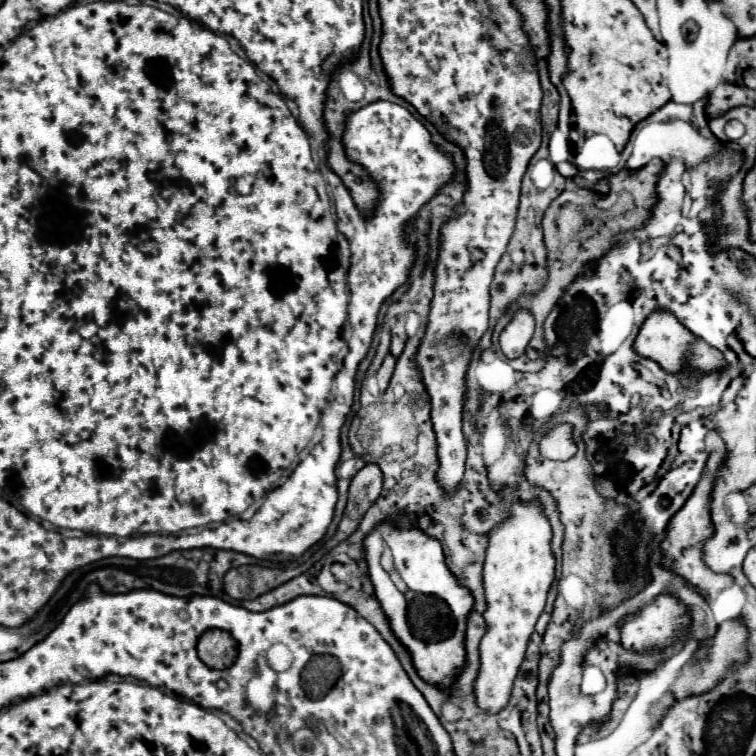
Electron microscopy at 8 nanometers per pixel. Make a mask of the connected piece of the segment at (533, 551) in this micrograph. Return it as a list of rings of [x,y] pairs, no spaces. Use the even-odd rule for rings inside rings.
[[[514,502],[510,506],[510,516],[496,524],[488,536],[484,560],[484,590],[488,600],[484,618],[488,632],[480,642],[482,666],[476,680],[476,700],[486,712],[500,712],[508,704],[526,644],[534,632],[536,620],[544,612],[546,594],[554,582],[556,570],[550,540],[552,526],[538,502]]]

